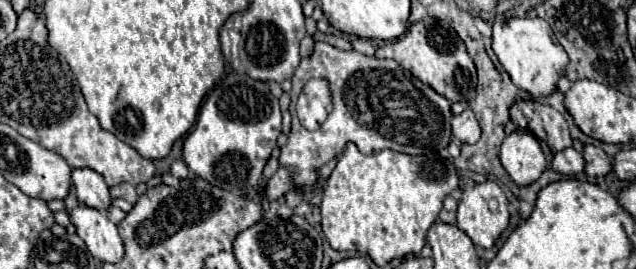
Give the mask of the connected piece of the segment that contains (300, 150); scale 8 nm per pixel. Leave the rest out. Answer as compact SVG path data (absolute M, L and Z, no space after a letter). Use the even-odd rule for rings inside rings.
M315 42L313 52L301 60L291 82L293 90L289 112L293 116L293 124L289 142L281 148L279 166L293 168L291 180L301 190L317 184L319 168L343 152L347 142L357 144L357 148L365 154L385 148L403 154L431 154L447 148L451 142L453 114L449 100L437 94L431 86L417 80L395 60L379 60L375 56L363 56L355 50L339 50L327 42ZM309 78L327 78L333 94L333 112L315 132L305 130L295 114L297 96Z

